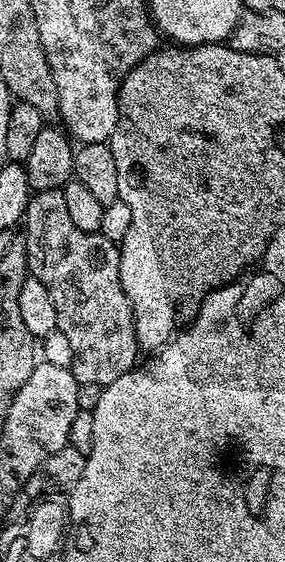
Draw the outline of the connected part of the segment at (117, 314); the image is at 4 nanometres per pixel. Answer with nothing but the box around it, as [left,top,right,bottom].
[22,189,138,388]

